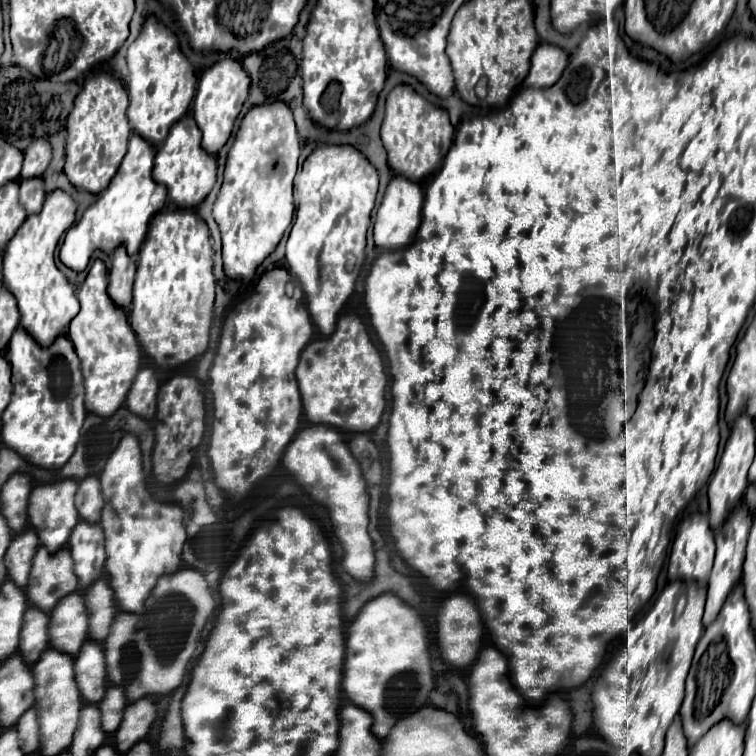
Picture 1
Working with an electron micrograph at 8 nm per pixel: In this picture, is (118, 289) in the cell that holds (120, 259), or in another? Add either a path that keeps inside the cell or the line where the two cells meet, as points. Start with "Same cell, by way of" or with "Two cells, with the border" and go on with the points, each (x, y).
Same cell, by way of (116, 290)

